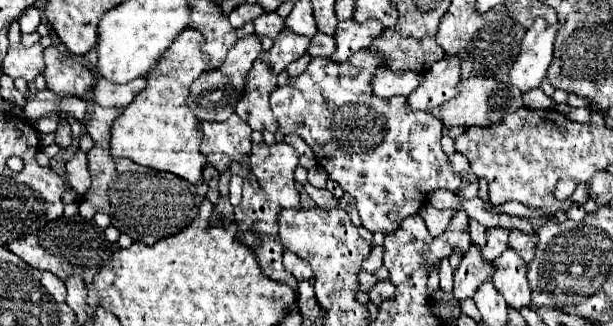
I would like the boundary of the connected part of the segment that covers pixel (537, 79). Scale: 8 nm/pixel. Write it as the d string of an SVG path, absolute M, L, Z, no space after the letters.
M536 19L522 39L522 49L510 71L510 81L524 93L540 87L552 61L552 45L558 27Z

